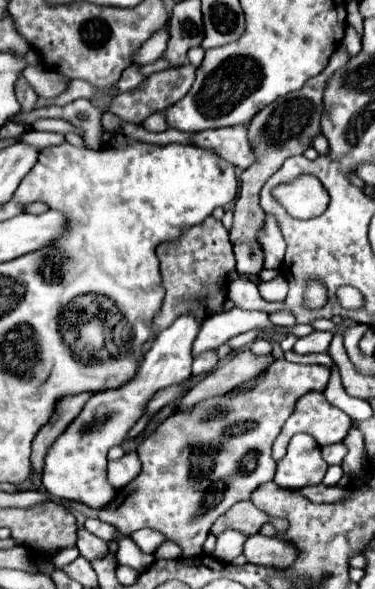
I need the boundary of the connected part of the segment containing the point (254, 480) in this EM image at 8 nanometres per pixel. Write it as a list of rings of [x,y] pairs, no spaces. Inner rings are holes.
[[[274,360],[266,378],[256,384],[254,390],[236,396],[234,400],[224,400],[216,396],[198,404],[188,416],[170,416],[158,430],[138,446],[138,456],[142,460],[142,472],[126,488],[118,490],[116,500],[98,510],[98,518],[114,526],[122,536],[130,536],[140,528],[152,528],[166,536],[166,540],[176,542],[182,548],[184,558],[194,558],[202,554],[202,544],[210,534],[210,526],[236,502],[250,500],[252,492],[274,478],[272,444],[280,434],[284,422],[294,410],[296,400],[310,390],[324,390],[330,378],[326,366],[304,366],[286,360]]]

